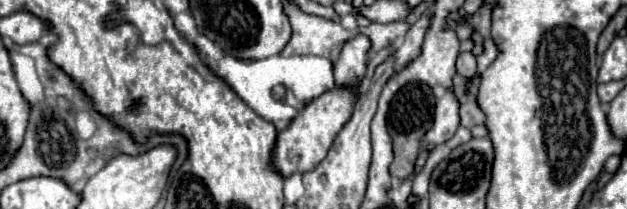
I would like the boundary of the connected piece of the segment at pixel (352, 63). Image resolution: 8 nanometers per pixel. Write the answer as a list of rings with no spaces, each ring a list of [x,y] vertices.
[[[356,35],[346,41],[340,57],[334,63],[334,81],[336,87],[352,87],[358,89],[360,81],[366,73],[366,53],[370,49],[370,41],[366,35]]]

